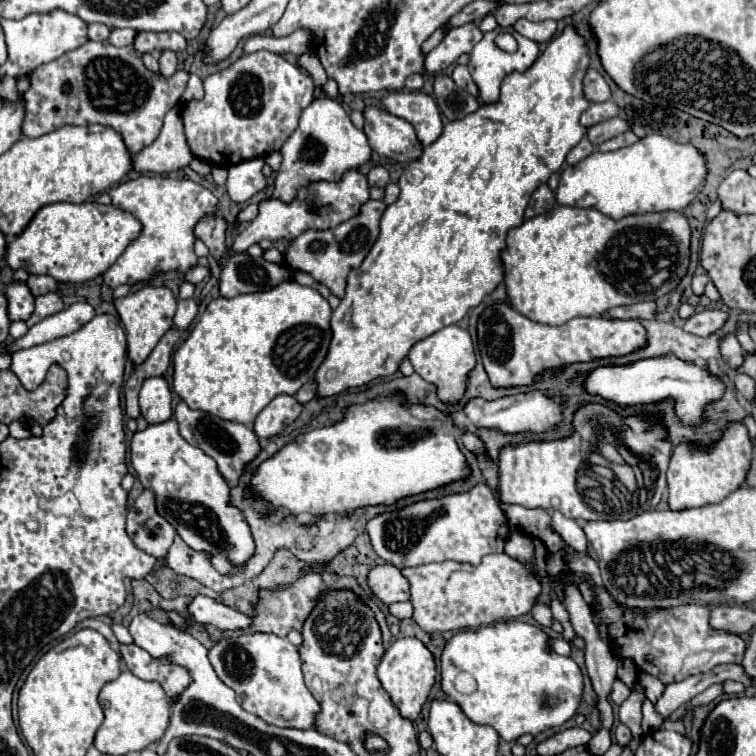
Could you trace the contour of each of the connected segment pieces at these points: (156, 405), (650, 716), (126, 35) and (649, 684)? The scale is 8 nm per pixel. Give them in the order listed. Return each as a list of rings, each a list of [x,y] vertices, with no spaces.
[[[150,377],[140,389],[140,409],[148,425],[164,423],[172,417],[172,393],[164,377]]]
[[[644,701],[644,705],[642,705],[642,713],[644,713],[642,729],[644,729],[646,735],[652,733],[652,731],[656,731],[656,729],[660,729],[660,725],[662,725],[664,719],[656,713],[656,709],[654,709],[654,705],[652,705],[650,701]]]
[[[114,29],[108,37],[108,41],[116,47],[134,45],[134,39],[136,39],[136,31],[132,31],[132,29]]]
[[[638,673],[638,681],[640,681],[640,685],[644,687],[646,697],[648,697],[652,703],[656,703],[658,697],[662,695],[662,691],[664,691],[664,685],[660,683],[660,679],[656,679],[656,677],[652,677],[652,675],[646,675],[646,673]]]

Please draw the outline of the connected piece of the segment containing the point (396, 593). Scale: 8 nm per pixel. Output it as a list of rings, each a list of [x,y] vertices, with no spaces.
[[[390,563],[376,565],[368,571],[368,587],[386,605],[410,599],[408,581],[400,573],[400,569],[392,567]]]

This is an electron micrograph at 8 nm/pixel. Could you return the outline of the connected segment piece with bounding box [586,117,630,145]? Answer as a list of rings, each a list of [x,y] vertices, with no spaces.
[[[612,117],[612,119],[608,119],[608,121],[602,121],[602,123],[598,123],[598,125],[588,127],[586,137],[590,139],[592,145],[600,145],[600,143],[604,143],[604,141],[608,141],[608,139],[612,139],[612,137],[616,137],[616,135],[628,131],[628,129],[630,129],[630,127],[628,127],[628,123],[626,123],[624,119]]]

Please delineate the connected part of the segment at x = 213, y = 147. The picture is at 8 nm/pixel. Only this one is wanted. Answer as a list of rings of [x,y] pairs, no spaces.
[[[258,51],[240,57],[228,69],[216,71],[204,79],[204,97],[200,101],[190,101],[182,105],[180,117],[192,155],[218,167],[230,167],[248,159],[274,153],[298,127],[302,111],[312,103],[312,91],[312,77],[308,73],[302,73],[296,65],[288,63],[276,53]]]

